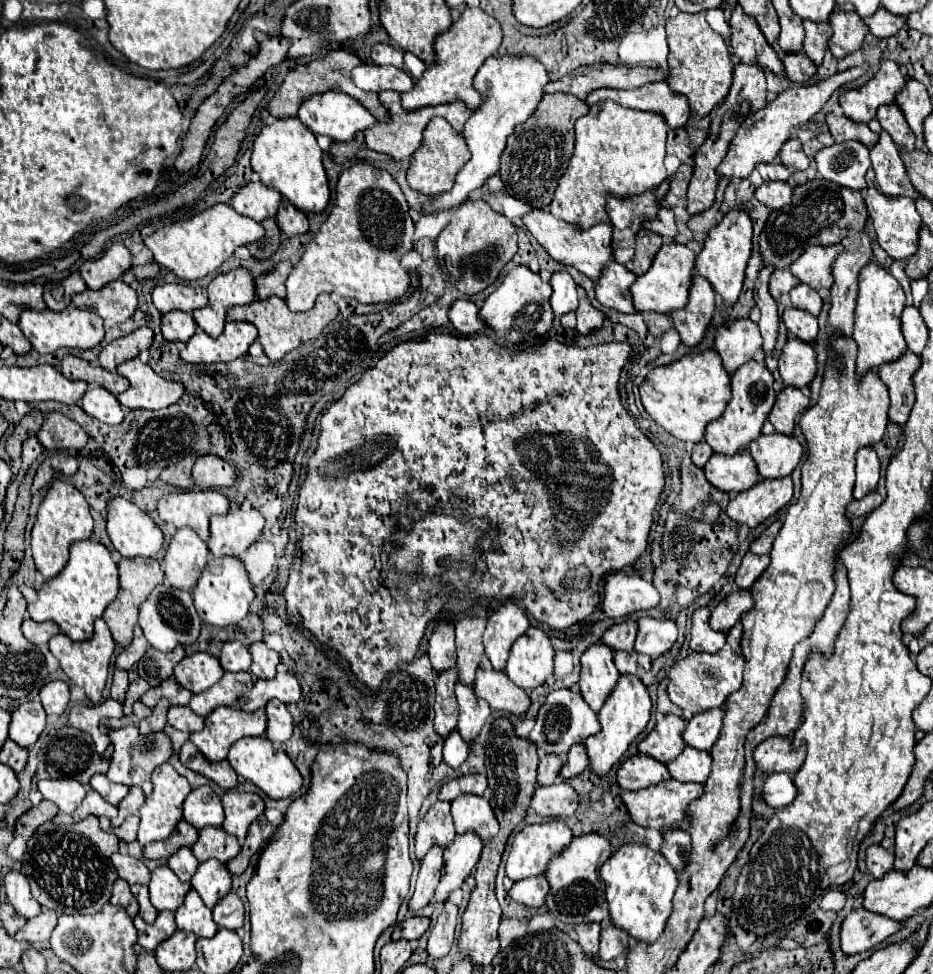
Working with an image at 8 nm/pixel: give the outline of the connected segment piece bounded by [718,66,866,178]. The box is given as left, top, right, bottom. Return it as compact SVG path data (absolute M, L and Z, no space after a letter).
M866 66L850 68L850 70L844 70L844 72L836 72L834 76L826 78L822 82L788 88L788 90L780 92L778 96L774 96L772 100L768 100L768 104L762 110L752 112L750 118L746 118L740 124L740 128L736 130L736 134L734 134L730 146L728 146L728 152L726 152L724 160L718 166L718 174L726 176L726 178L746 178L754 170L756 164L772 162L778 156L782 144L792 136L792 132L798 126L810 122L810 118L828 102L828 98L830 98L830 94L834 90L838 90L840 86L844 86L850 80L860 78L864 72L866 72Z

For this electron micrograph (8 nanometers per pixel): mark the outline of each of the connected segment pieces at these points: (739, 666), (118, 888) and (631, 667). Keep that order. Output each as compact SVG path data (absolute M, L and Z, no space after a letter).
M736 622L728 634L726 644L720 652L708 654L708 652L692 652L690 656L676 660L670 666L668 672L668 696L670 700L680 706L686 714L698 714L702 710L710 708L722 708L728 694L740 688L742 684L742 670L744 670L744 658L740 654L740 636L742 636L742 624Z
M118 878L116 884L113 884L112 895L110 903L113 905L120 905L126 908L128 916L134 918L138 914L138 902L134 900L134 896L130 894L130 886L125 880Z
M620 650L614 654L614 664L616 664L618 672L620 674L634 674L638 678L642 678L650 670L650 660L652 660L650 656L640 654L636 650L632 650L632 652Z

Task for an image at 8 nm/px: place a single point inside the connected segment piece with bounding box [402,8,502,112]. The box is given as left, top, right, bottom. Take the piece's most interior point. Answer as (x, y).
(475, 36)

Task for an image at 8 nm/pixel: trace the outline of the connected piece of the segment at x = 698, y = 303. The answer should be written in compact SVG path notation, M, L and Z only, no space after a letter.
M694 274L688 304L680 310L670 312L672 324L678 330L682 344L690 348L696 346L706 334L712 314L714 314L714 290L706 278Z

